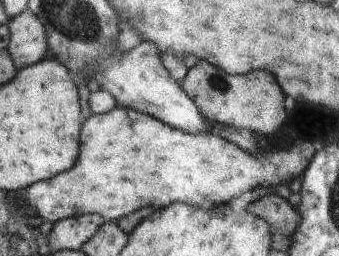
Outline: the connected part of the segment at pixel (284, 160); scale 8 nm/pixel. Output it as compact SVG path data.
M125 107L92 115L86 121L86 128L80 131L79 145L79 161L74 169L68 169L62 177L54 177L54 181L30 185L28 210L36 222L54 223L75 215L84 216L84 213L102 213L106 222L112 222L142 207L160 209L176 201L194 207L230 203L256 185L284 184L282 180L286 175L291 175L292 179L304 175L318 150L304 141L289 151L268 151L264 161L260 161L220 136L188 135L149 114Z

